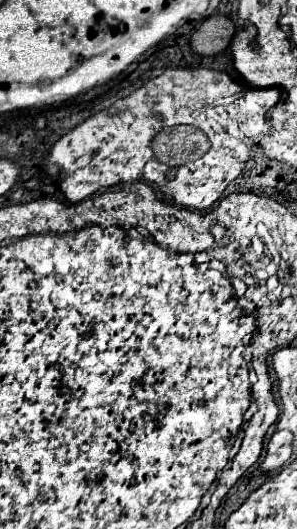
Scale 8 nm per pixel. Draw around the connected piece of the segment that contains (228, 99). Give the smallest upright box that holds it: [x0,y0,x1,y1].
[47,67,281,209]

